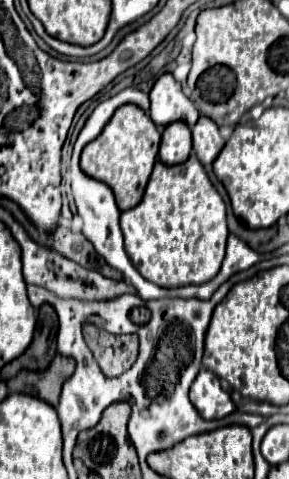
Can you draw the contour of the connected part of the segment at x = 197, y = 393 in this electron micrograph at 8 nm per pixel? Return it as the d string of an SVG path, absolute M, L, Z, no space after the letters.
M203 369L191 385L189 399L203 419L223 419L235 411L235 405L227 391L221 389L219 377Z

